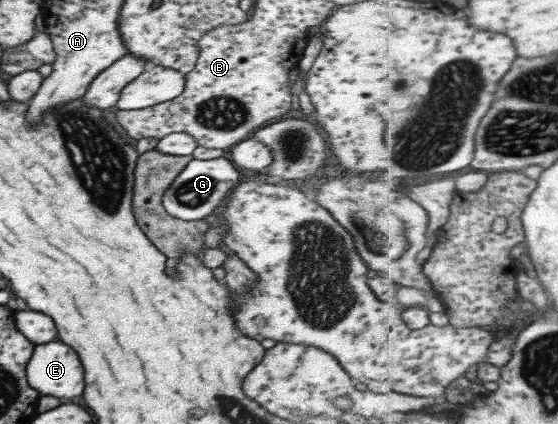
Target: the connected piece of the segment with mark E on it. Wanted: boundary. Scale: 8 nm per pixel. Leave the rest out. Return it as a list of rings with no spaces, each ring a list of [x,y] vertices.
[[[38,344],[26,364],[28,386],[54,398],[74,398],[82,394],[82,368],[66,344]]]

